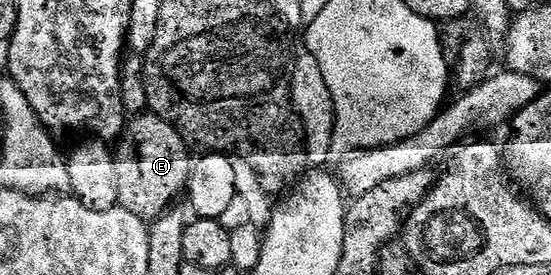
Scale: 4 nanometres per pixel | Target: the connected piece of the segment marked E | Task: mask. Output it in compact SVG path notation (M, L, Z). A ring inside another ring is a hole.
M136 115L127 122L126 132L115 150L119 208L151 223L173 208L176 196L188 188L194 160L190 146L170 123L153 115ZM121 144L121 145L120 145Z

